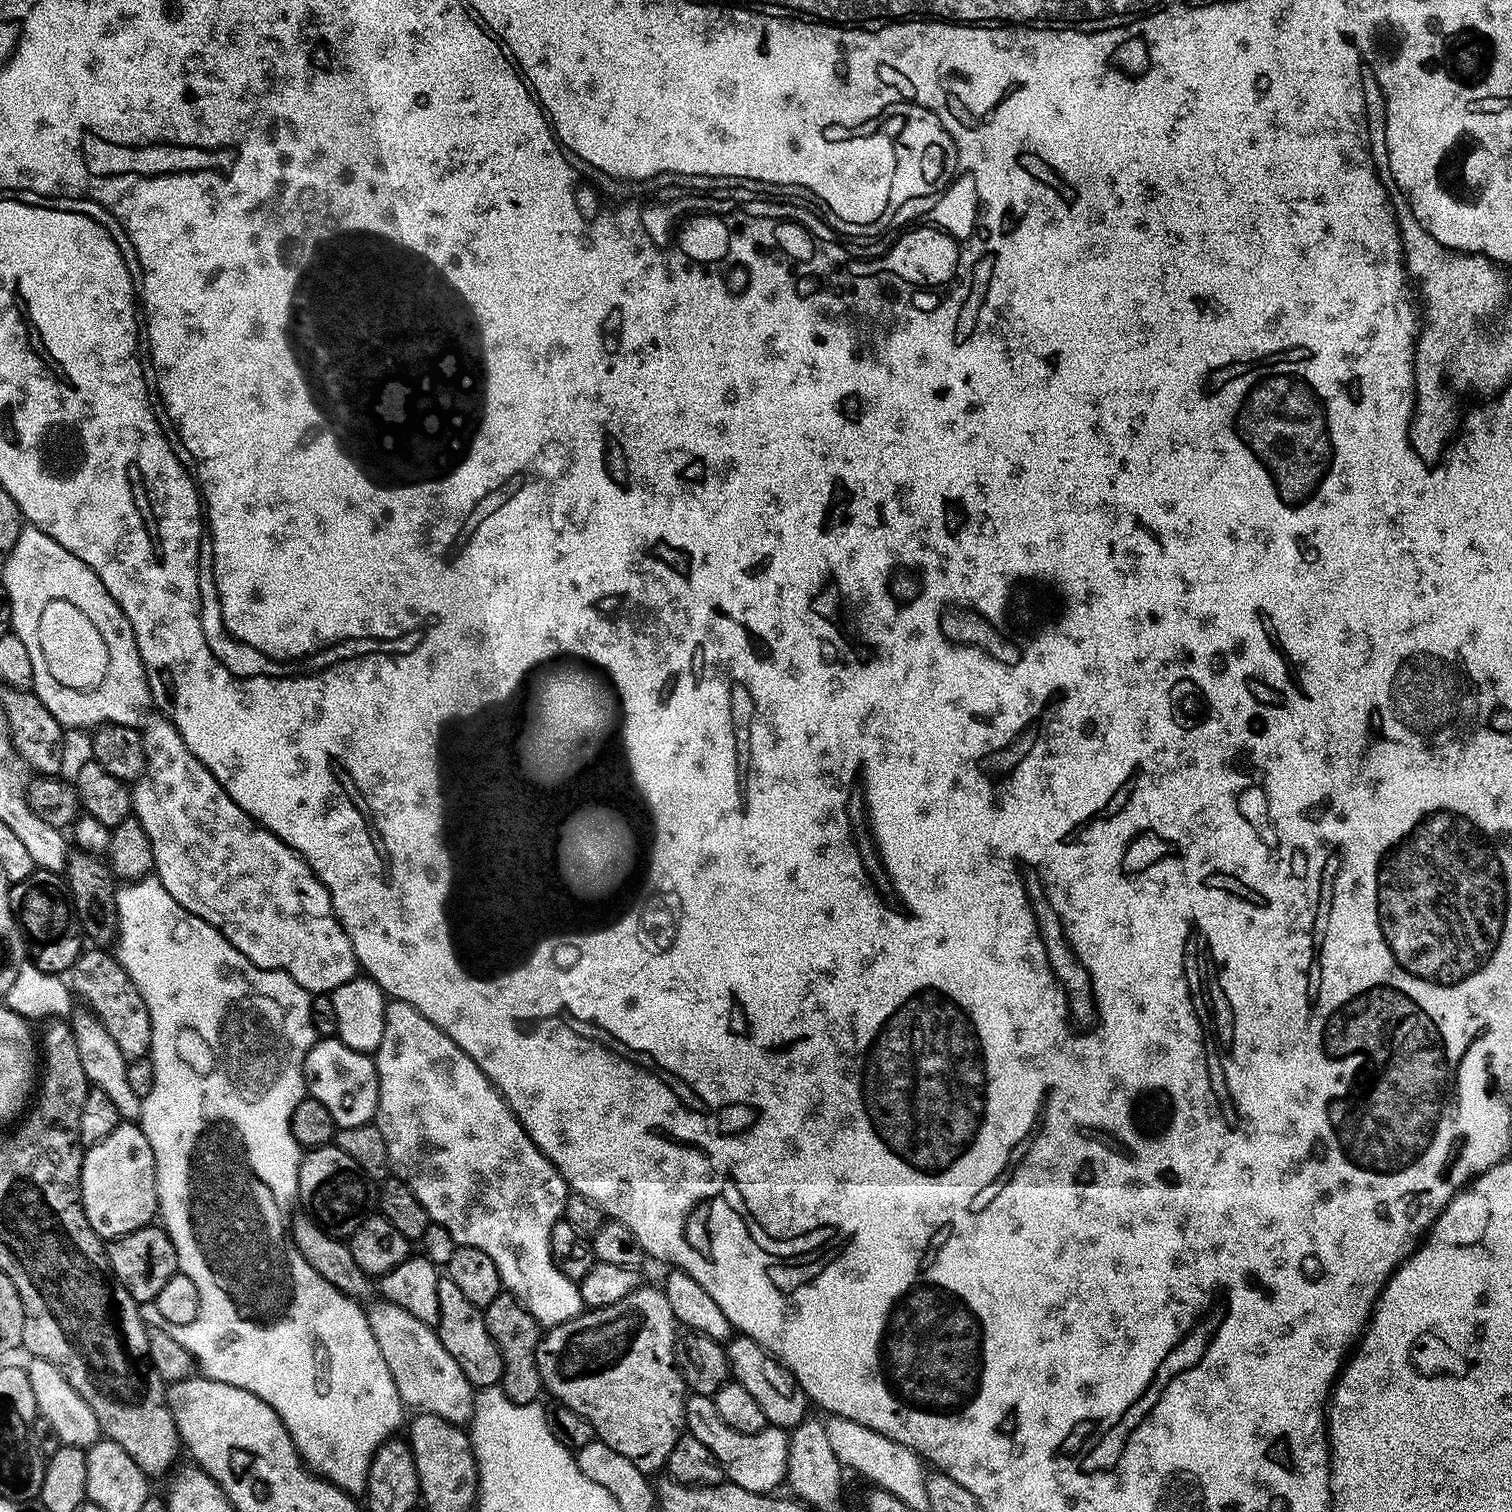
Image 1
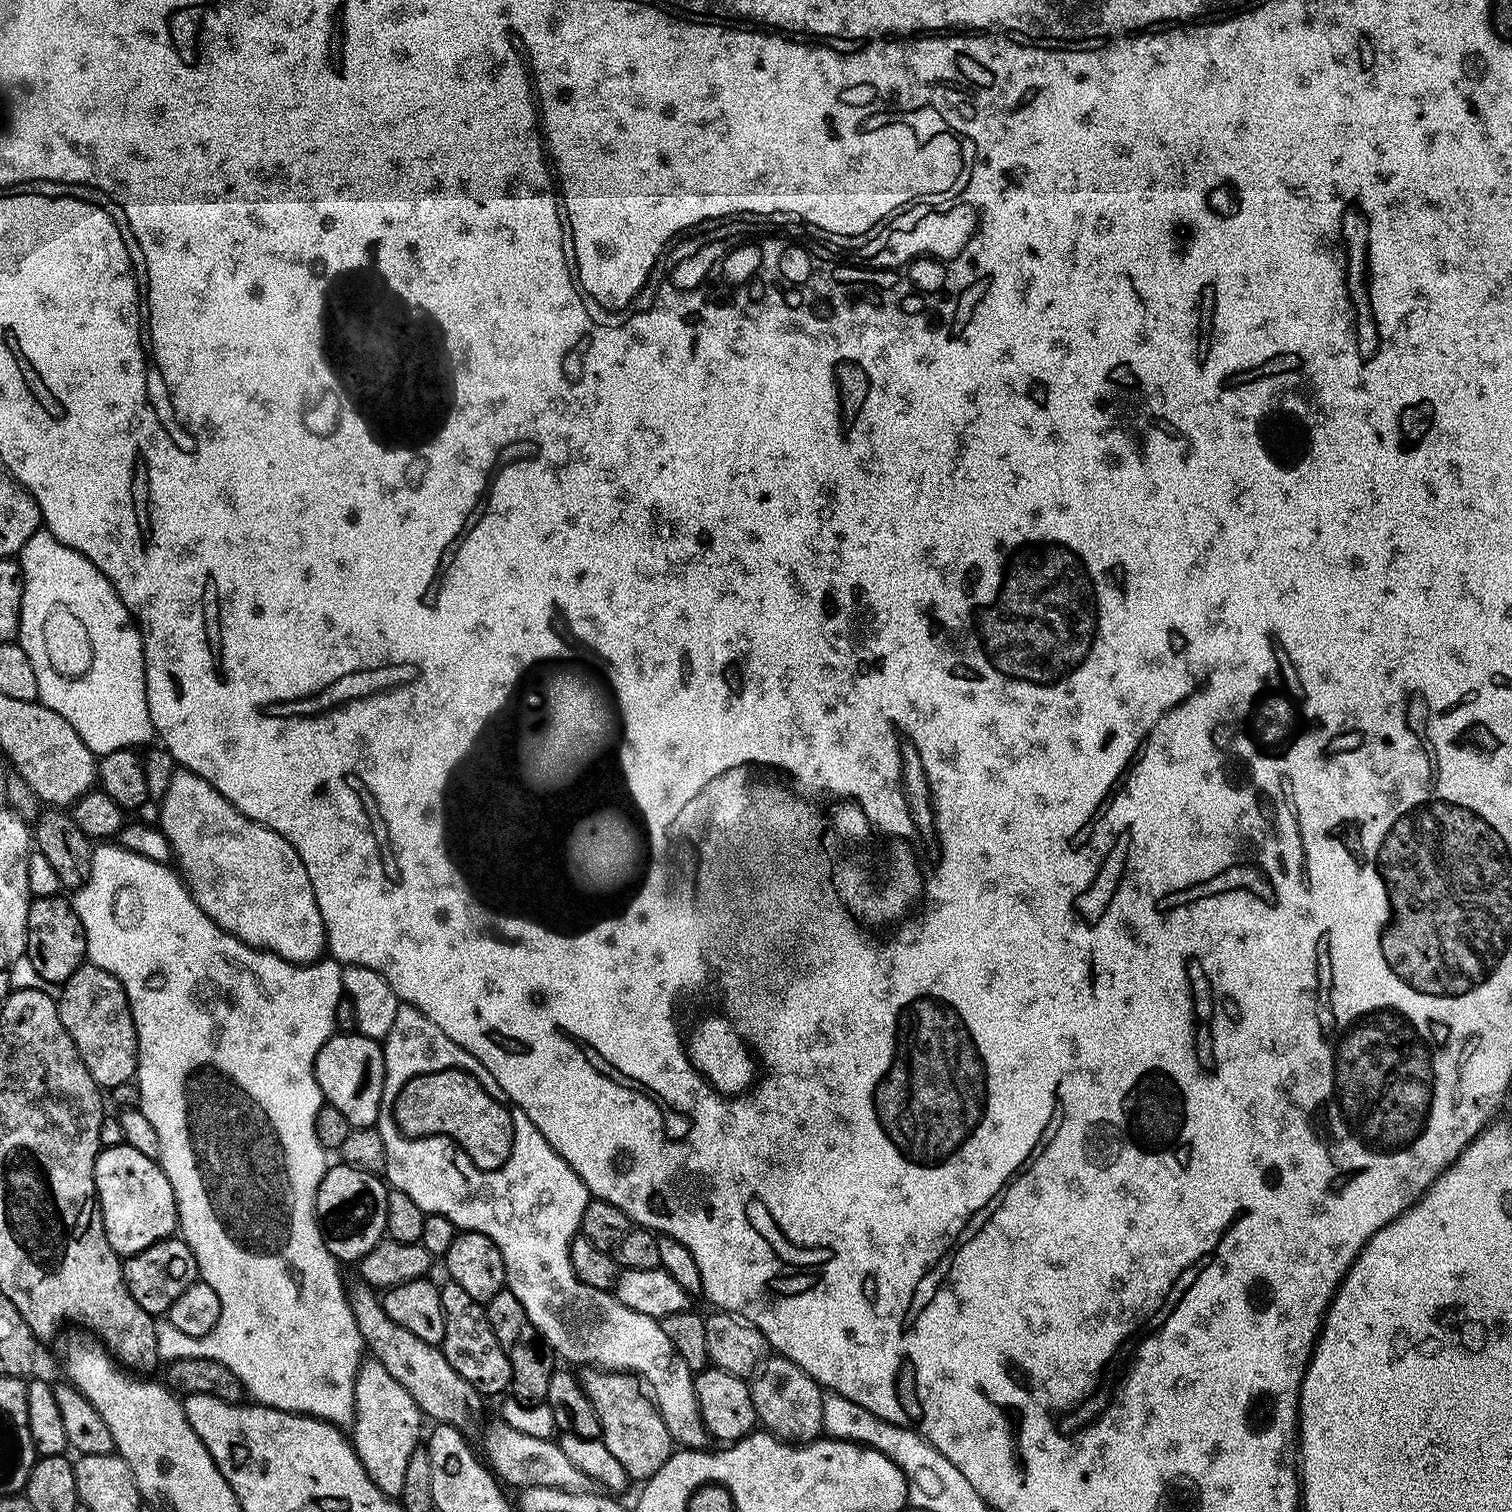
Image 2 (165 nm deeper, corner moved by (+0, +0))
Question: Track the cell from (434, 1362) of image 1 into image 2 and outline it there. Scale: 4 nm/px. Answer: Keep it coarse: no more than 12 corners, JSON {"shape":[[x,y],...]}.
{"shape":[[503,1422],[488,1436],[491,1471],[520,1490],[595,1493],[555,1439]]}

